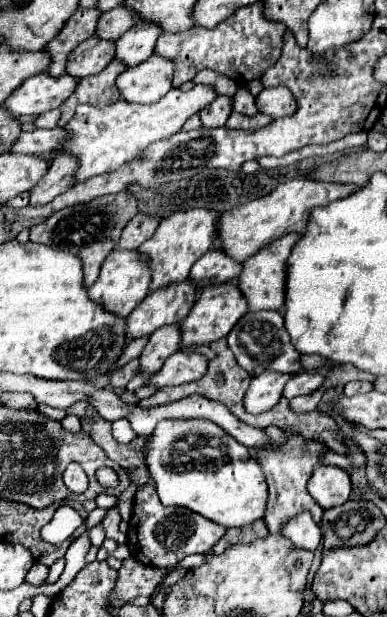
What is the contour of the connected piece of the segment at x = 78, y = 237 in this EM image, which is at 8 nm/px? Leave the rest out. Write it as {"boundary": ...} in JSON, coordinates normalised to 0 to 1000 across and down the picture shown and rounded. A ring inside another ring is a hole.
{"boundary":[[[326,311],[264,318],[227,331],[207,331],[207,334],[140,344],[114,363],[83,366],[78,392],[119,395],[119,399],[155,402],[155,405],[207,415],[212,434],[217,434],[217,464],[238,464],[253,451],[269,418],[295,405],[320,366],[341,357],[341,350],[351,350],[351,324],[341,318],[331,318]]]}

